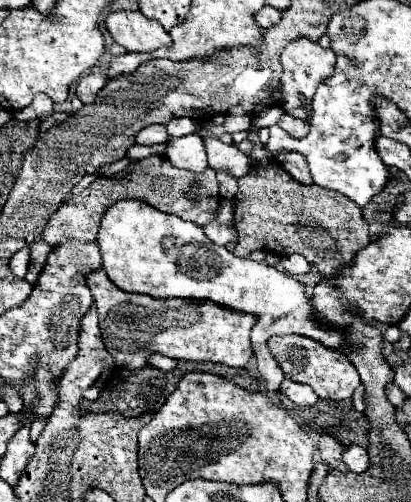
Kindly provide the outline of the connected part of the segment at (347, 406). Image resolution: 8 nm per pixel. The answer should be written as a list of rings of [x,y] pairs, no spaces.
[[[278,393],[280,407],[286,409],[306,431],[318,431],[320,435],[332,435],[342,445],[368,447],[368,429],[364,413],[358,413],[350,399],[346,401],[326,401],[320,399],[312,407],[300,407],[288,397]]]

